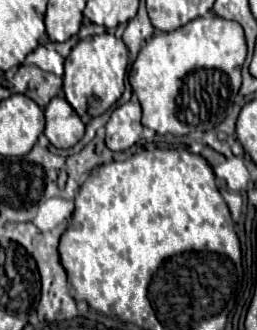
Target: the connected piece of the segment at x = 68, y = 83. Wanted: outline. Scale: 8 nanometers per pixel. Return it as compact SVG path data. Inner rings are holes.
M111 33L93 35L81 39L73 49L71 55L65 59L65 75L63 75L63 91L65 99L79 115L97 117L105 113L115 101L121 97L125 87L125 75L129 65L129 51L121 39Z

